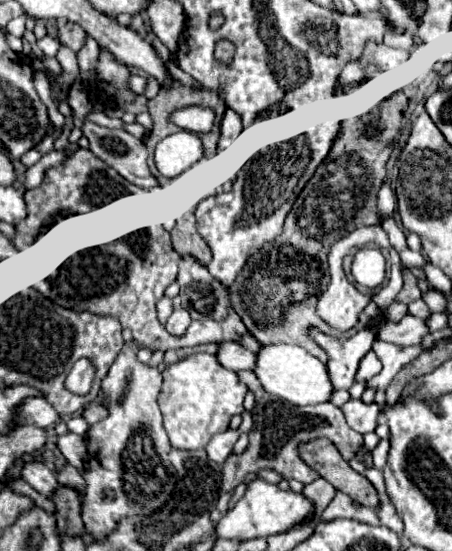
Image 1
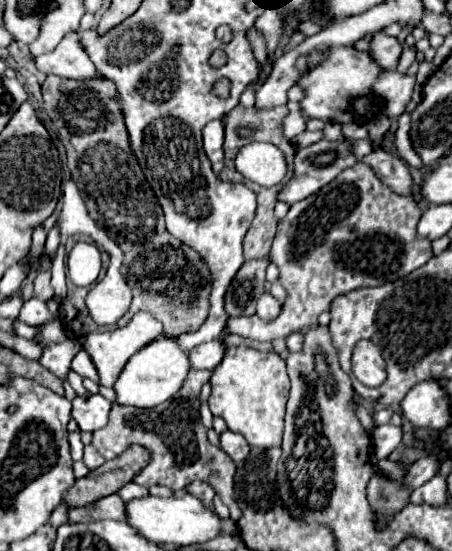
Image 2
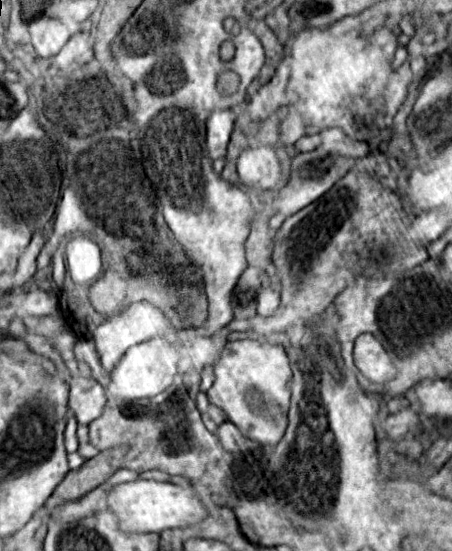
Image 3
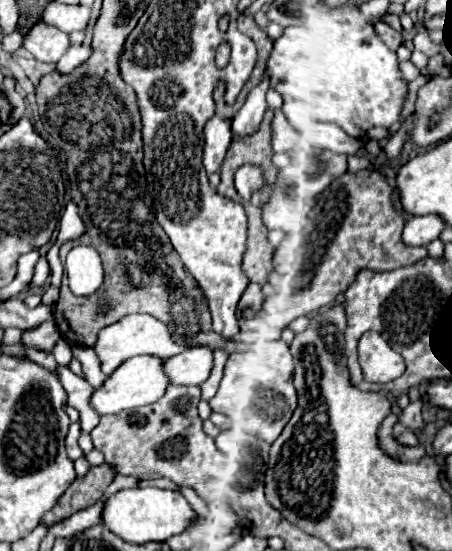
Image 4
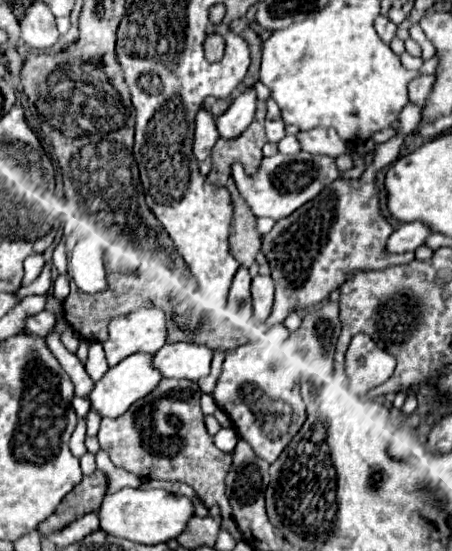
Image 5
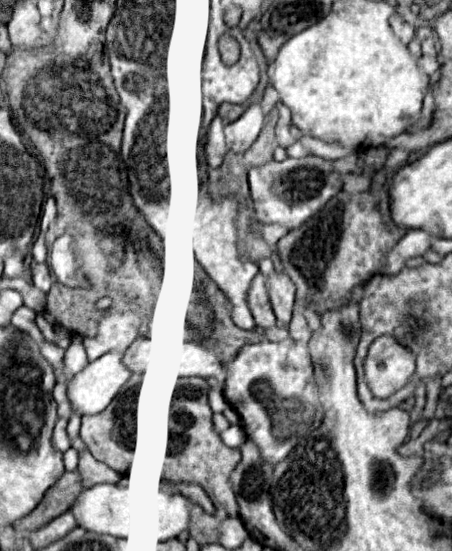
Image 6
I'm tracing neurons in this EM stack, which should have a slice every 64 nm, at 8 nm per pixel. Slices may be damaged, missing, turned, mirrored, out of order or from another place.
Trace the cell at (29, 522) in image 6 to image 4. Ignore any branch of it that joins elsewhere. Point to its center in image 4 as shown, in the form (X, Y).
(86, 491)

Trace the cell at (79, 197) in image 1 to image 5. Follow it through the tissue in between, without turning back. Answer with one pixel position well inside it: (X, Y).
(310, 254)

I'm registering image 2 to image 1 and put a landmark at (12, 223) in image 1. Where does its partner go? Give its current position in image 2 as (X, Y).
(438, 236)

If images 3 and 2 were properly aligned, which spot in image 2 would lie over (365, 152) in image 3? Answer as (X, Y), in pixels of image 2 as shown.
(366, 150)

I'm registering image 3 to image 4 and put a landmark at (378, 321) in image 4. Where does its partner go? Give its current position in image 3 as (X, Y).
(374, 323)

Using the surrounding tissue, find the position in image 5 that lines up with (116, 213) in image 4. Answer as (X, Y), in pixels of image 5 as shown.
(108, 202)

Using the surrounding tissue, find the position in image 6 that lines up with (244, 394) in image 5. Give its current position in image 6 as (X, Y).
(256, 392)

